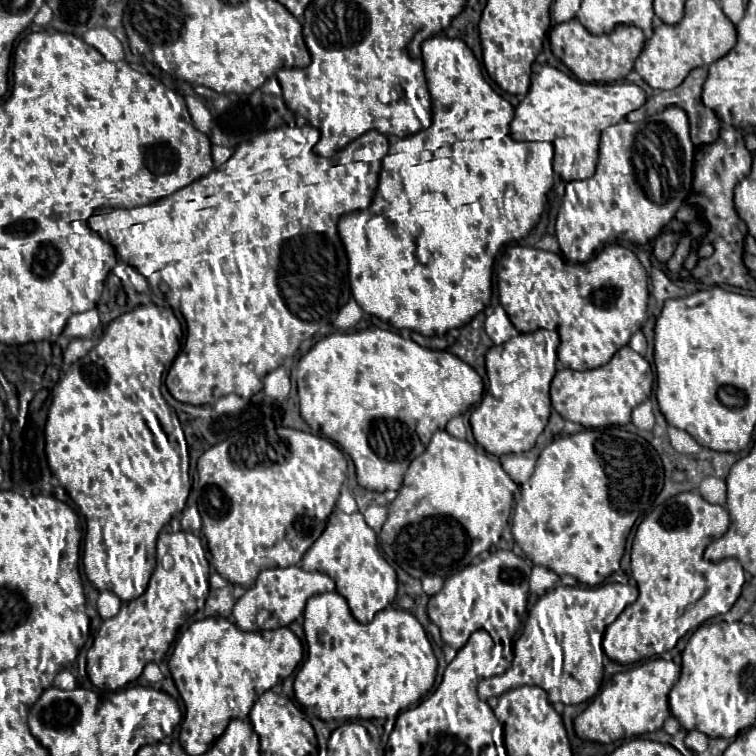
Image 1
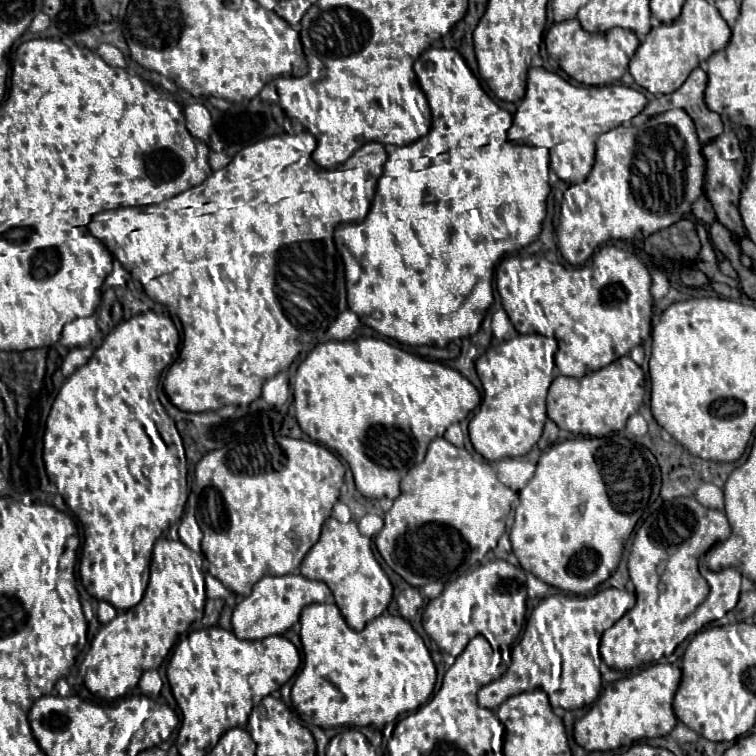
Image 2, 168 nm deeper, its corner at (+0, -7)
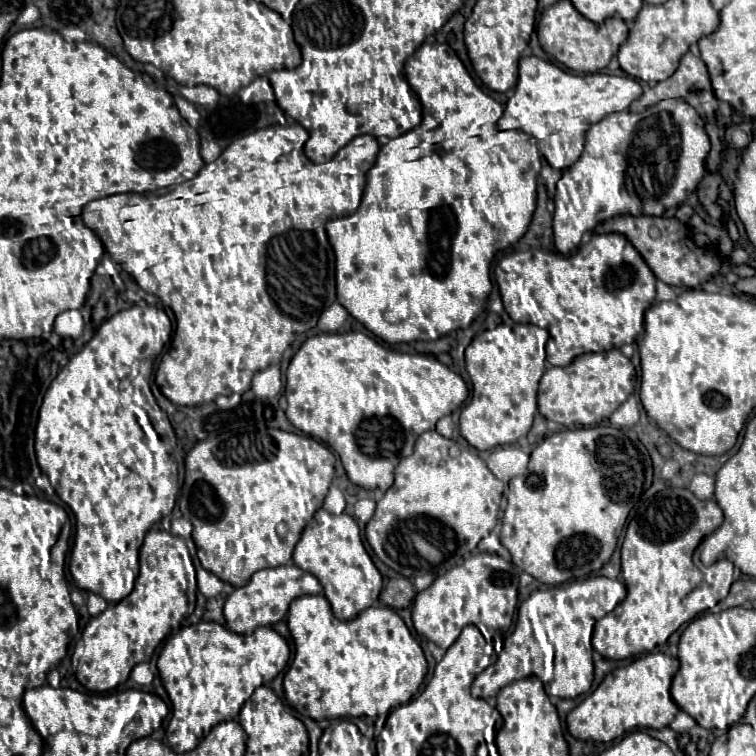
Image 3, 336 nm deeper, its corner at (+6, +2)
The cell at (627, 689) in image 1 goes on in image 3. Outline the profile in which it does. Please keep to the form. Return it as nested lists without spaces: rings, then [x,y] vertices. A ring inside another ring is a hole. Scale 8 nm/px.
[[[651,653],[635,659],[633,663],[613,669],[601,685],[567,715],[567,730],[575,739],[615,741],[625,733],[641,727],[663,729],[679,713],[679,707],[671,699],[671,679],[679,669],[679,661],[665,653]]]

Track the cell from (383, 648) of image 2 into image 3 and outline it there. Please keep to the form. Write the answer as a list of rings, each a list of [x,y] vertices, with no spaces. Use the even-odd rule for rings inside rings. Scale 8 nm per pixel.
[[[323,595],[297,597],[289,607],[289,631],[295,643],[295,657],[285,673],[283,687],[287,703],[305,717],[343,719],[343,717],[375,717],[409,703],[427,673],[427,661],[421,645],[413,639],[403,619],[391,607],[369,607],[351,621],[339,621]]]

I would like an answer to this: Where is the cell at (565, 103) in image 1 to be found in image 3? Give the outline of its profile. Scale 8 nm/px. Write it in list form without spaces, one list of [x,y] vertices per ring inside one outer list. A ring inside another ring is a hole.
[[[531,55],[519,61],[519,83],[515,87],[515,95],[507,101],[497,126],[499,130],[516,129],[535,137],[544,159],[559,159],[549,161],[549,165],[555,169],[567,169],[581,157],[585,146],[585,134],[591,123],[601,121],[609,113],[625,111],[639,95],[641,85],[631,77],[617,77],[607,73],[575,75]]]

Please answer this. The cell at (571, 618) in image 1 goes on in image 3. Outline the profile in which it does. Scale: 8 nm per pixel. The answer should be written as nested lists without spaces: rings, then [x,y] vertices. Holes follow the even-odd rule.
[[[598,575],[575,579],[551,589],[534,591],[527,601],[519,605],[515,623],[517,627],[505,639],[505,645],[504,637],[501,643],[488,643],[498,653],[497,663],[491,665],[491,657],[485,653],[483,647],[481,665],[487,665],[487,669],[475,677],[475,689],[471,689],[471,695],[487,699],[495,695],[501,687],[531,676],[541,679],[549,696],[573,699],[587,693],[594,679],[591,633],[595,621],[611,613],[625,599],[625,595],[627,589],[621,581]]]

